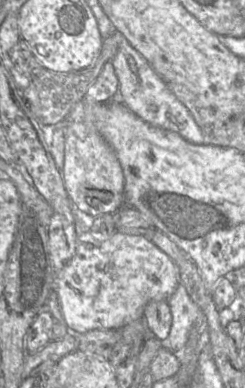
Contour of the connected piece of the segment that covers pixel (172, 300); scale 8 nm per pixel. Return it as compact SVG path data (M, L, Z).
M182 284L178 285L168 299L168 304L172 315L172 323L168 337L161 343L163 347L168 348L171 352L177 352L184 348L190 330L202 311L192 301Z

